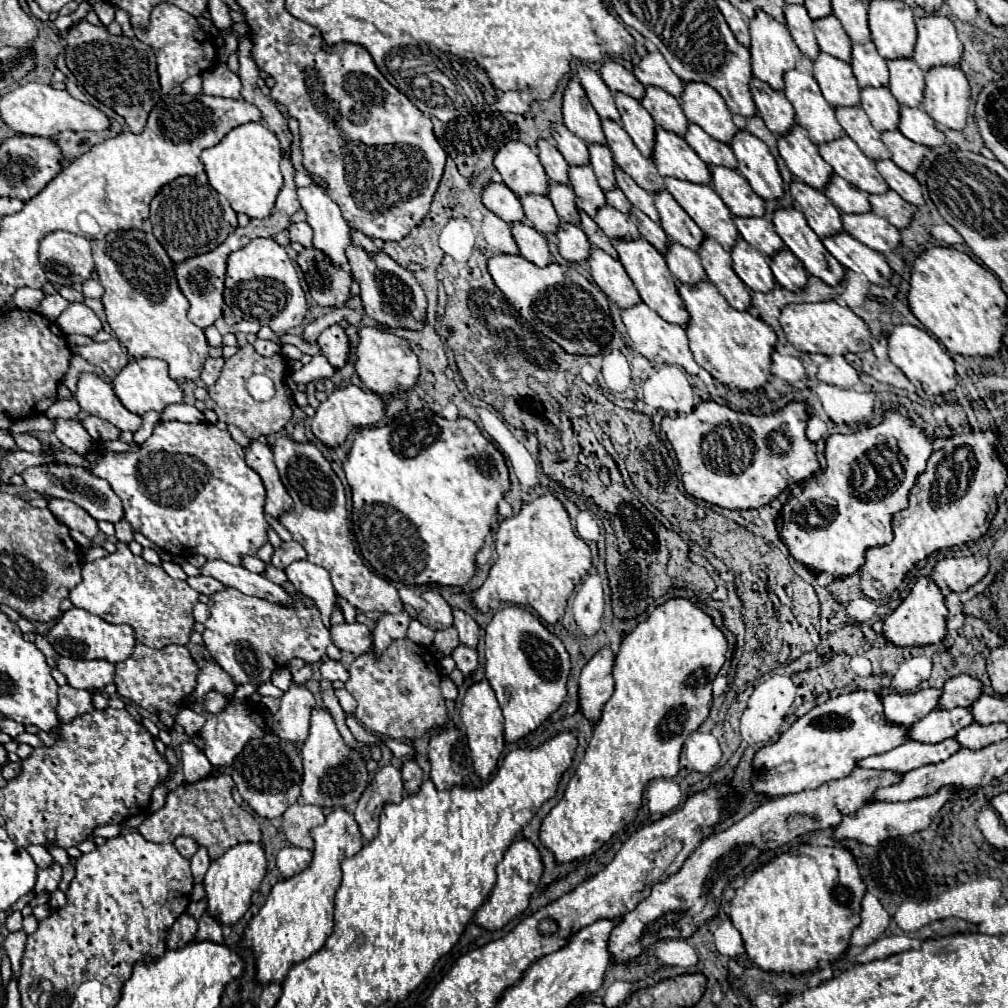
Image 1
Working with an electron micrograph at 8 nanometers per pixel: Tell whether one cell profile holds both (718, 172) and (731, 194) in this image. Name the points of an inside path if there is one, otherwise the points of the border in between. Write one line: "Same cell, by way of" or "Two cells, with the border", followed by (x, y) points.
Same cell, by way of (726, 185)

